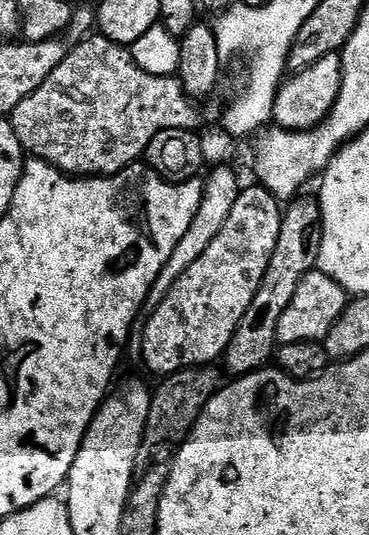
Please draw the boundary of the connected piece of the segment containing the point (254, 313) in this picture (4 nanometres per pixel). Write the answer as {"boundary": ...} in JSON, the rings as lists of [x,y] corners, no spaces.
{"boundary":[[[297,197],[283,208],[278,229],[278,245],[274,245],[274,257],[270,257],[270,265],[262,277],[262,285],[258,293],[254,293],[254,301],[250,301],[246,317],[238,321],[238,329],[222,356],[222,363],[228,366],[229,376],[253,375],[254,372],[269,366],[278,347],[278,317],[286,313],[286,305],[290,305],[294,289],[298,289],[302,277],[306,277],[306,273],[316,267],[316,258],[320,252],[320,200],[316,197],[304,198]]]}

